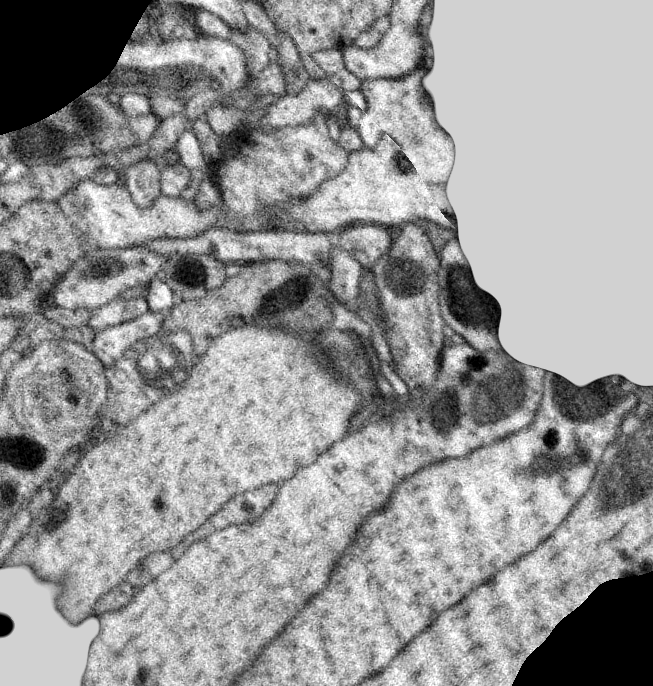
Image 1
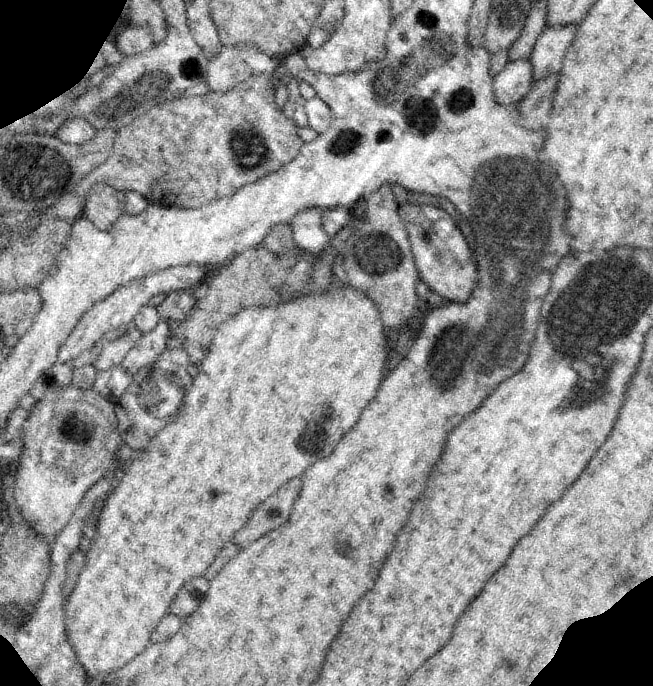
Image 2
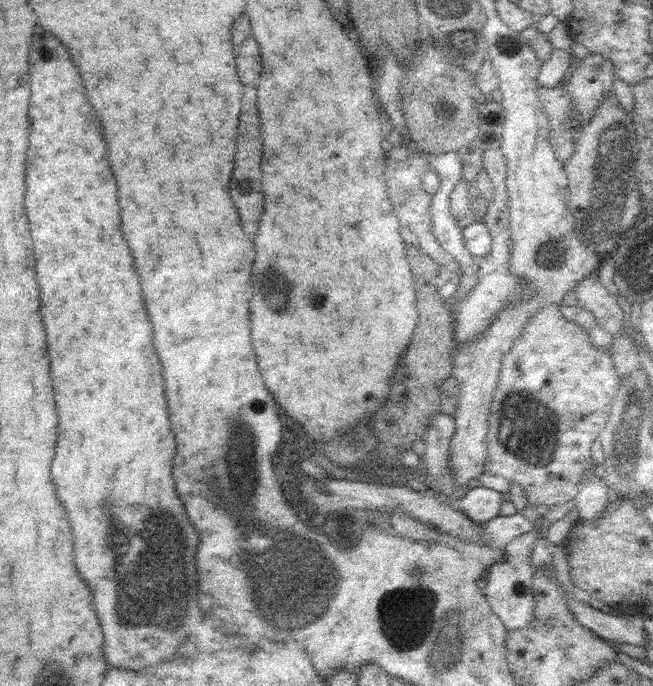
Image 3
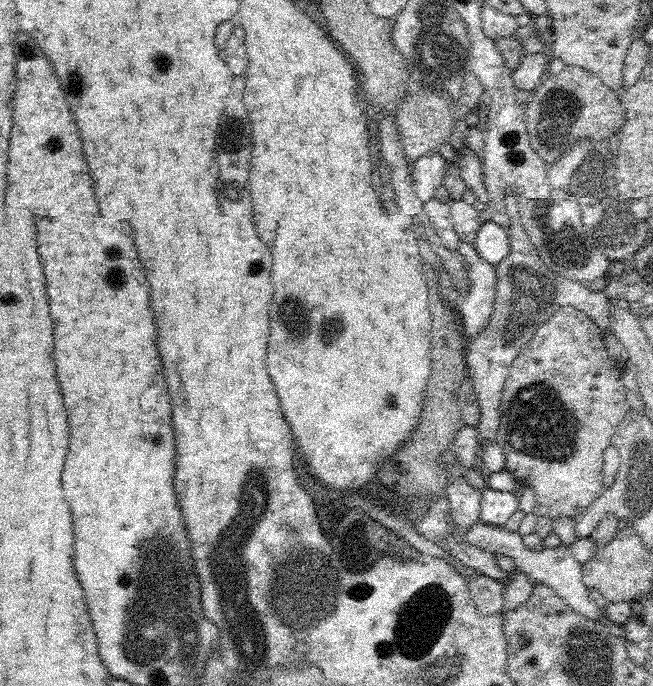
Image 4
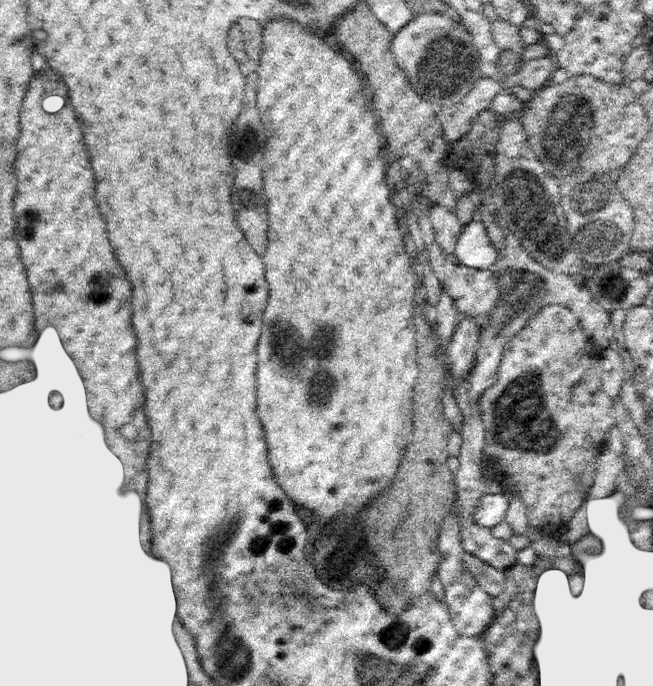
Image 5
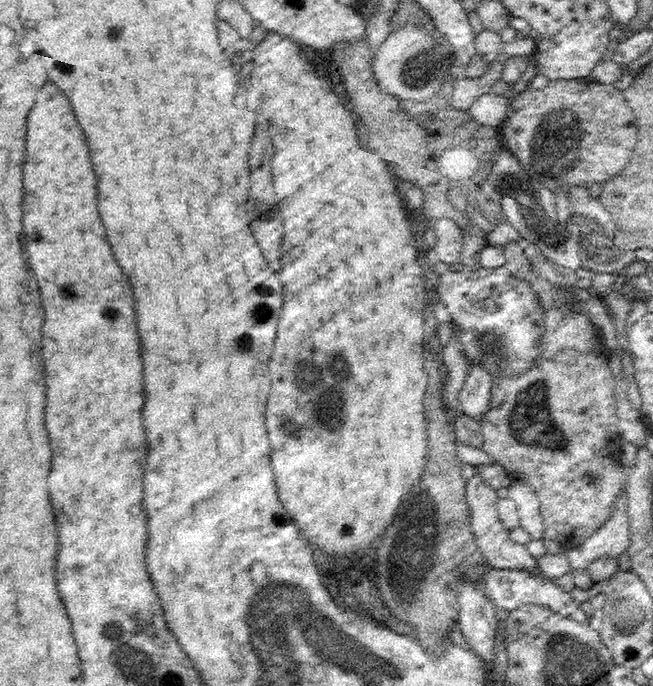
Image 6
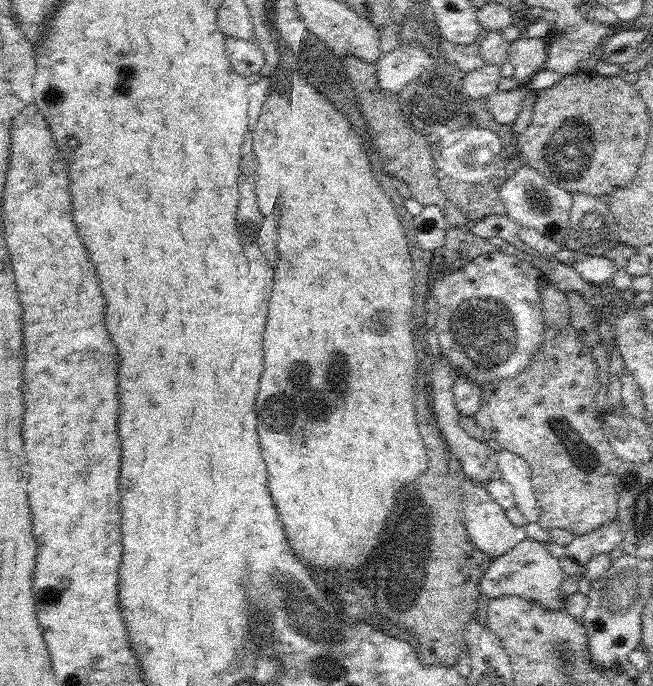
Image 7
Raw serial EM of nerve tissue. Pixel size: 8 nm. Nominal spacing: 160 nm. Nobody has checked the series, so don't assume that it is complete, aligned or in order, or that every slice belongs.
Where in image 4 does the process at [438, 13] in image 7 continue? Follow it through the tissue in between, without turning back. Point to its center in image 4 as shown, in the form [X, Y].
[516, 178]

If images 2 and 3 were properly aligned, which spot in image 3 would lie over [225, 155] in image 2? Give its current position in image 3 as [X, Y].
[531, 406]

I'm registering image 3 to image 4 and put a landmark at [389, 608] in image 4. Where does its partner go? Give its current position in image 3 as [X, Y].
[376, 608]

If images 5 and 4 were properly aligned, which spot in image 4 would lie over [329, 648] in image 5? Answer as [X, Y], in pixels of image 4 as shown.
[342, 648]

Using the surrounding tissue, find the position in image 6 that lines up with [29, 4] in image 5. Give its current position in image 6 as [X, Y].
[18, 0]

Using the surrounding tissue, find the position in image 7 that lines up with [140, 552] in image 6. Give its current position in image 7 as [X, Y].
[126, 563]

